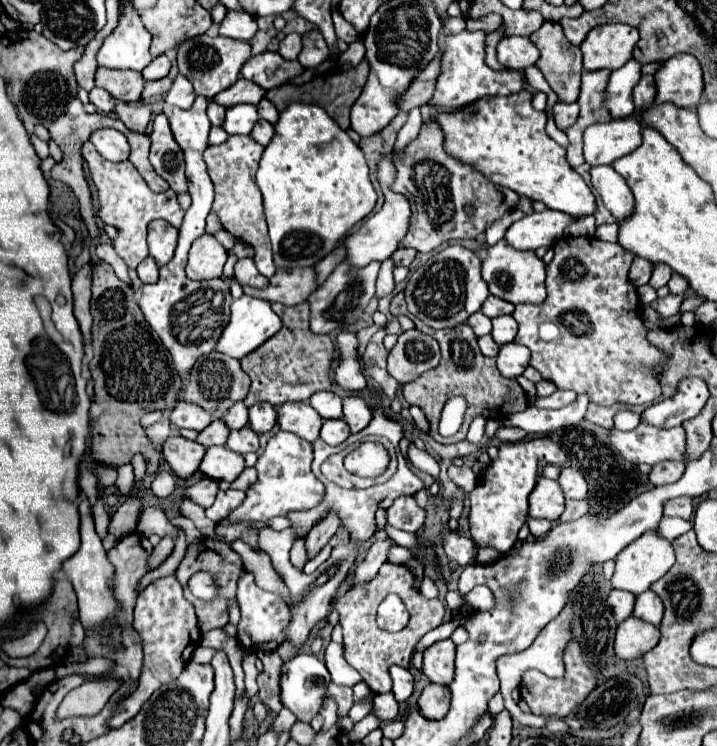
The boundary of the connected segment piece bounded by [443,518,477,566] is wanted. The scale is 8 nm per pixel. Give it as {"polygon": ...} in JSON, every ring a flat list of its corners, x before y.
{"polygon":[[450,518,447,524,447,532,443,534,443,550,451,560,457,560,461,566,467,566,477,558,477,548,471,542,471,538,461,536,457,532,457,526,457,520]]}

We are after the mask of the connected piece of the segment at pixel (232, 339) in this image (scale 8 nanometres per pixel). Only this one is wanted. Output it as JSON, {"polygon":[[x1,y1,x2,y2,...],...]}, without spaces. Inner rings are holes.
{"polygon":[[241,296,239,300,235,300,231,304,231,316,229,316,229,324,225,326,215,350,221,354,227,354,235,360,241,360,243,356,247,356,249,352,253,352,255,348,259,348,265,340,269,340,277,330,281,328,281,320,279,316,271,310,271,304,259,298,251,298,251,296]]}

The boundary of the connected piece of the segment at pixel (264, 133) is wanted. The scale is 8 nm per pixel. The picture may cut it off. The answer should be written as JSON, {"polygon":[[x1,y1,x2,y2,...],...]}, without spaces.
{"polygon":[[259,120,259,122,257,122,257,126,255,126,255,128,253,128,253,132,251,132,253,140,255,140,257,144,261,144,261,146,267,146,267,144,269,144,269,140,273,138,273,134,275,134,273,124,269,124,269,122,265,122,265,120]]}

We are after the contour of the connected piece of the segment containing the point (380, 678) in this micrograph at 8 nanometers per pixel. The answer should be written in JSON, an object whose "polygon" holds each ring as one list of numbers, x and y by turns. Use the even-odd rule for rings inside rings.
{"polygon":[[385,562,375,578,375,582,369,584,369,590,365,590,365,594,361,594,361,590,349,590,347,594,343,594,341,598,335,600,333,610,339,614,339,624,343,628,343,636,345,636,345,644,343,644,343,658,359,672,363,674,363,680,367,682,367,686,377,692,391,692,391,676,389,676,389,668,391,666,403,666,409,668,411,666,411,656,415,652,417,642,433,628,437,628,443,622,443,614,445,614,445,604,439,602,437,598,427,600,421,596,419,590,415,590,413,586,413,576,411,572,403,566,403,564,391,564],[387,594,399,594,411,614,409,624,401,630,401,632,383,632,379,630,379,626,375,626,375,614,377,614,377,606,381,604,381,600]]}

